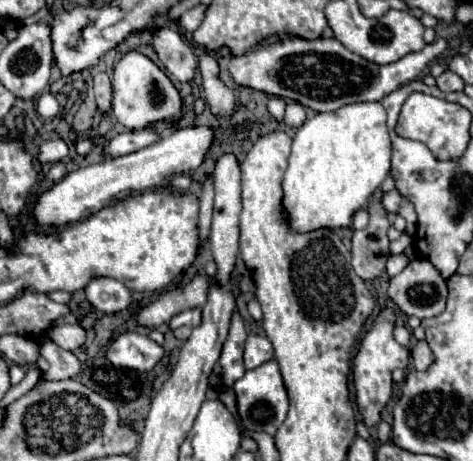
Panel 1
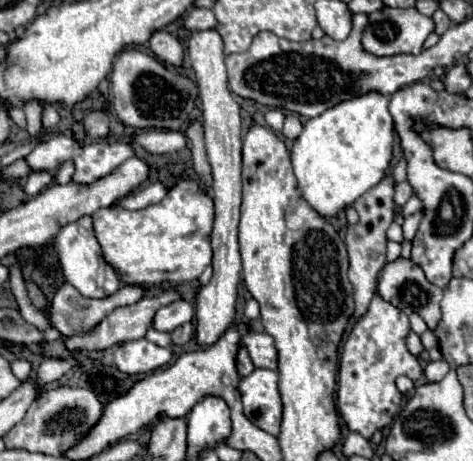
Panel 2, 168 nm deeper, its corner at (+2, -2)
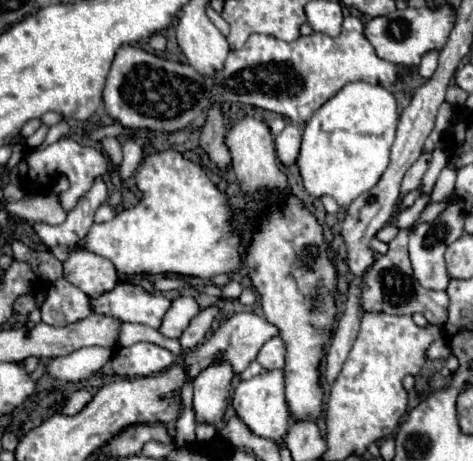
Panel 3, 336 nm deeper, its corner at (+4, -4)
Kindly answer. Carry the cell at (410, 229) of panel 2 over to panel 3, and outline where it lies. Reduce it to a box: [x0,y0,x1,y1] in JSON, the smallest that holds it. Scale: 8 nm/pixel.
[428,168,456,204]

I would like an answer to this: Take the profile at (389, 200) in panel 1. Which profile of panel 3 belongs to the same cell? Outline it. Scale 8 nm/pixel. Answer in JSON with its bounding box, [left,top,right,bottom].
[400,154,430,200]

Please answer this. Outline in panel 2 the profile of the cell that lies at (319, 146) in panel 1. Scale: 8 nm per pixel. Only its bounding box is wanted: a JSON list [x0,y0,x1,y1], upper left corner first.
[292,92,394,216]

